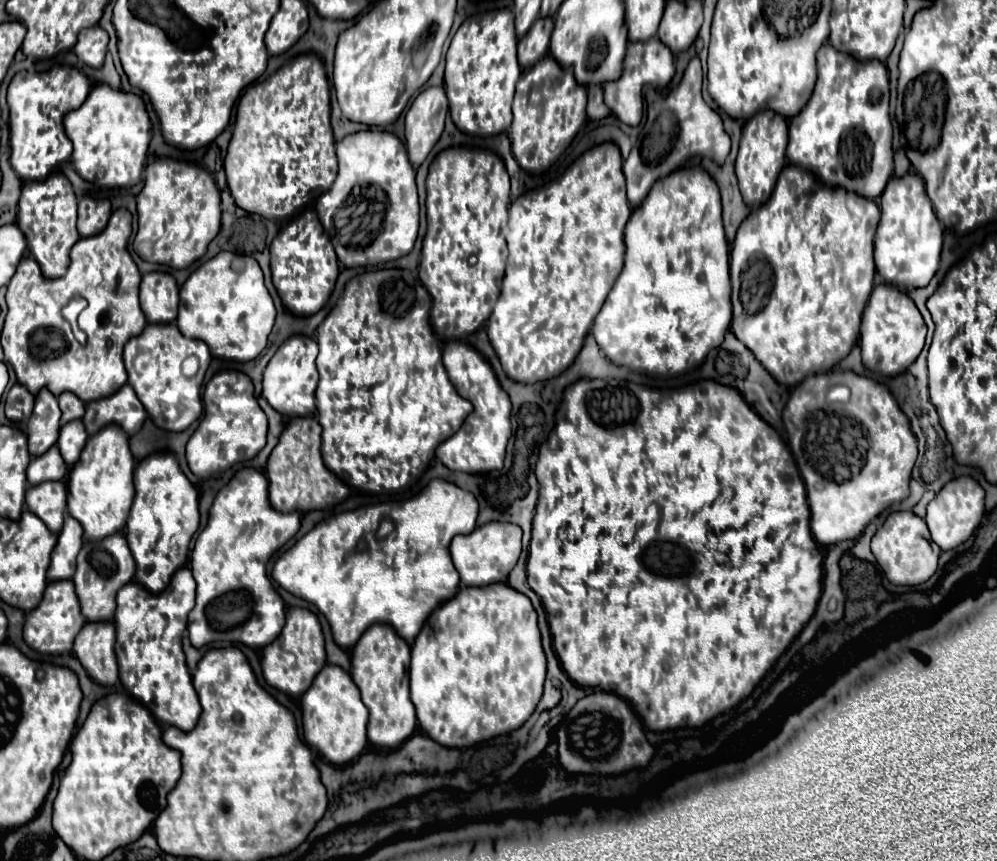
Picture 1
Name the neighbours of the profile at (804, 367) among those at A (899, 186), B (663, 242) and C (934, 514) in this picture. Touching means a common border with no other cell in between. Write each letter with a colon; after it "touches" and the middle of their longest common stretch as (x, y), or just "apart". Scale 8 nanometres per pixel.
A: touches (874, 238)
B: touches (730, 287)
C: apart

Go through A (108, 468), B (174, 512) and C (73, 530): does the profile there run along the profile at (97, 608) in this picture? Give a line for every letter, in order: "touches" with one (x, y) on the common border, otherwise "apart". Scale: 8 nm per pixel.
A: touches (103, 538)
B: touches (131, 554)
C: touches (76, 560)

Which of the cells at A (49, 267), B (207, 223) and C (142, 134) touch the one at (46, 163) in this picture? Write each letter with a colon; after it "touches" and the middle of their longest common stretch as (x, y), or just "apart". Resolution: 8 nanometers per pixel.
A: touches (41, 179)
B: apart
C: touches (63, 123)

